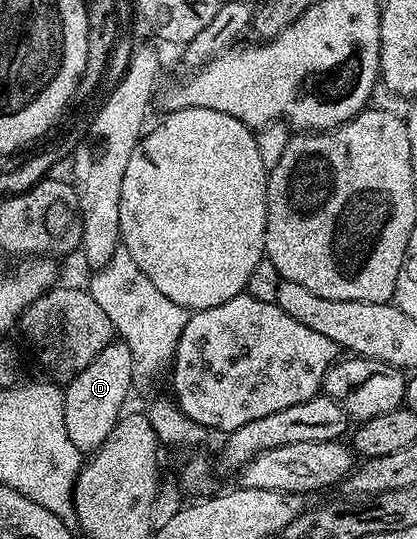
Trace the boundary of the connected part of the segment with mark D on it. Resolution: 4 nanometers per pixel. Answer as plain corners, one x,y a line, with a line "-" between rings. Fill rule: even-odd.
123,341
108,343
106,349
102,349
102,353
98,353
94,361
90,361
90,365
82,369
82,373
78,373
78,377
66,384
63,388
66,433
80,452
97,451
102,441
110,437
110,433
122,418
124,402
131,391
134,391
131,355

